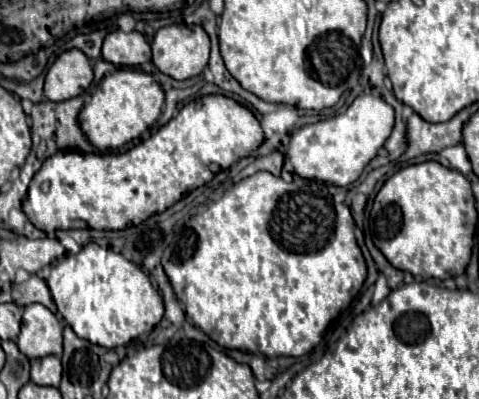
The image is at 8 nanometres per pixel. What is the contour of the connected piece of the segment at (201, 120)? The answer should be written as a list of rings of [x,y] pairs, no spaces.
[[[205,95],[197,101],[187,103],[167,125],[153,133],[147,141],[131,147],[125,153],[117,155],[93,155],[93,153],[75,153],[59,151],[55,157],[49,157],[39,173],[35,173],[27,201],[23,205],[29,221],[43,229],[45,233],[57,229],[127,229],[139,225],[155,213],[163,213],[173,203],[187,197],[193,189],[209,183],[217,171],[229,169],[239,159],[251,155],[265,141],[265,133],[257,117],[241,103],[225,95]]]

